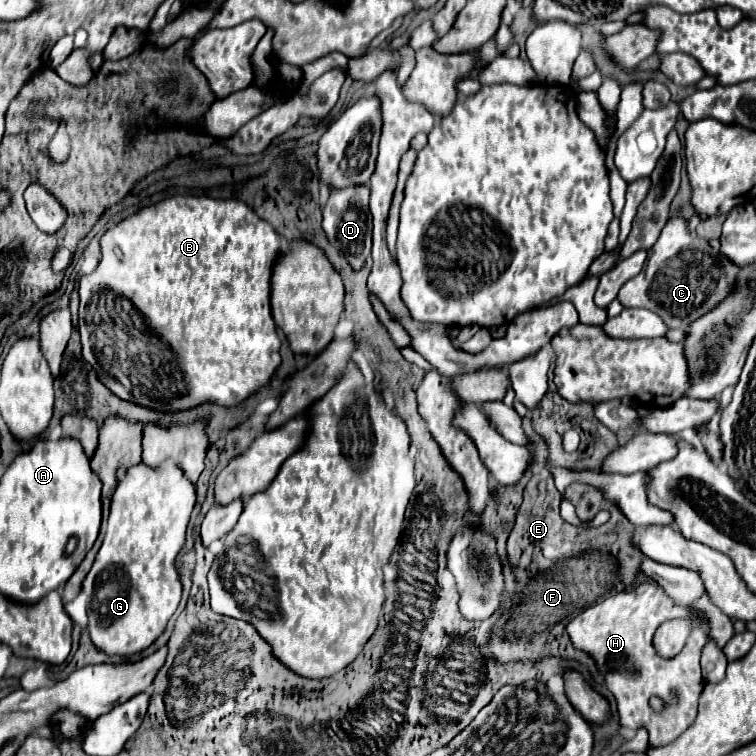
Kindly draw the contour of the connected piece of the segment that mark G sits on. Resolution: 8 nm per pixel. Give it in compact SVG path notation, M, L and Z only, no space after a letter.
M165 462L159 468L147 468L145 464L139 464L131 468L131 472L127 472L127 476L115 488L105 540L95 556L93 568L83 580L83 592L89 598L87 632L99 652L123 658L141 654L165 632L165 626L181 600L183 586L175 568L175 558L185 544L185 530L193 506L195 486L171 462Z

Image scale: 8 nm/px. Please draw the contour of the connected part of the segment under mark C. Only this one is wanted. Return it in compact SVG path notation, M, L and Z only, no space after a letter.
M675 216L665 224L659 240L649 250L643 272L625 284L617 298L625 308L647 308L659 314L669 328L687 328L691 320L709 312L729 296L731 288L735 288L737 270L739 268L715 252L707 240L689 234L687 222Z

